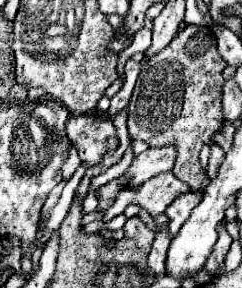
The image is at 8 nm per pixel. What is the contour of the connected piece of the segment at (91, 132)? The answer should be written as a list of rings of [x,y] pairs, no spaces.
[[[72,116],[66,122],[66,134],[70,142],[78,146],[80,160],[86,166],[96,166],[106,150],[118,146],[114,124],[106,118]]]

